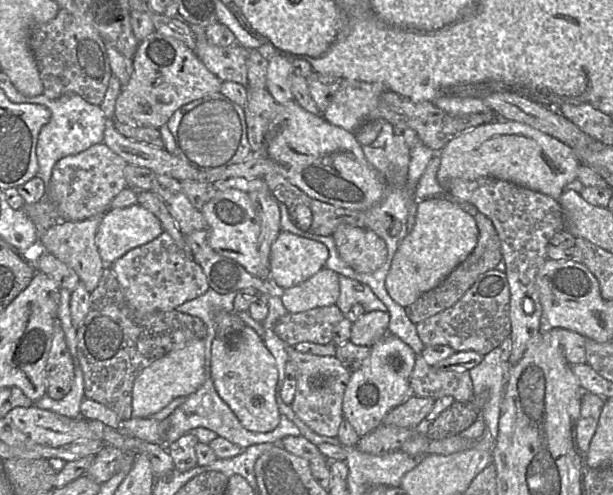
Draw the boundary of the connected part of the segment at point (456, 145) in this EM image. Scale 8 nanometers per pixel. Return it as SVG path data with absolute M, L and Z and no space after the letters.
M497 119L457 135L439 152L439 156L441 161L437 180L445 192L453 180L496 178L543 193L556 200L564 191L564 187L577 179L580 166L575 152L560 140L527 124L505 119Z

